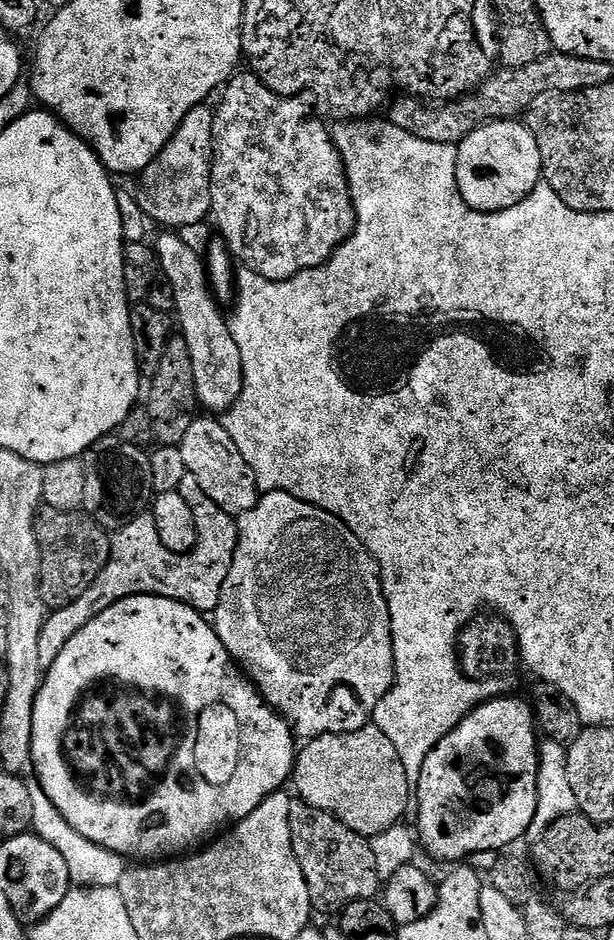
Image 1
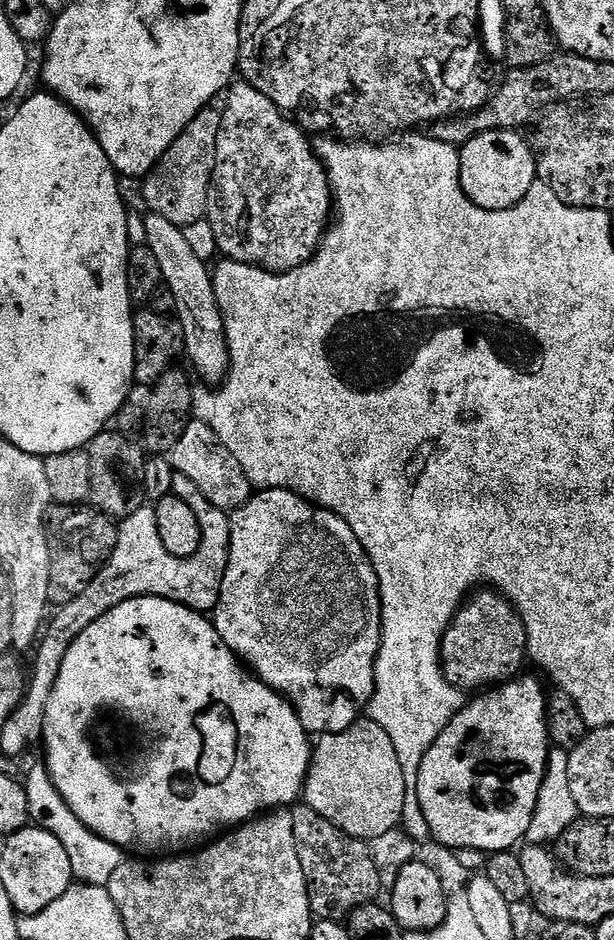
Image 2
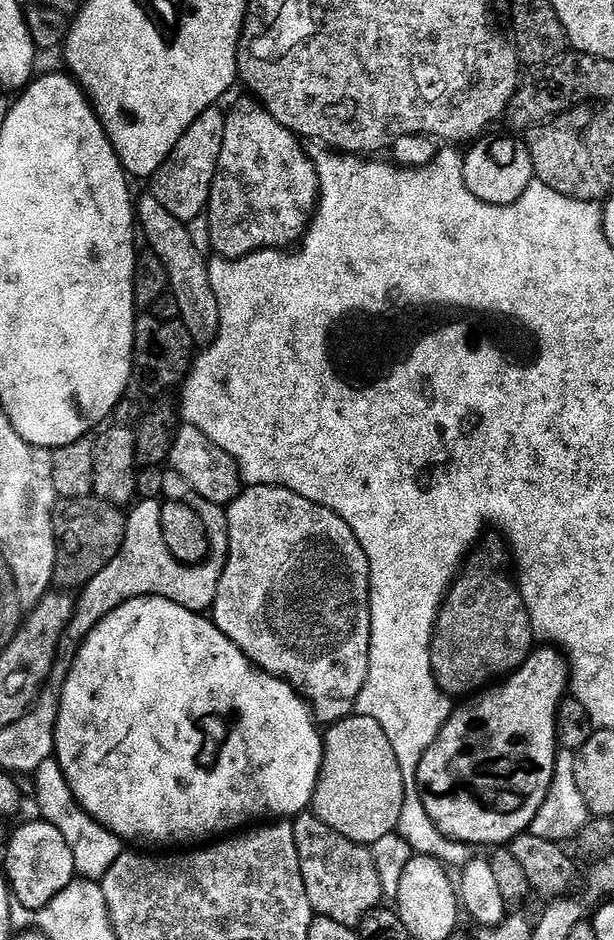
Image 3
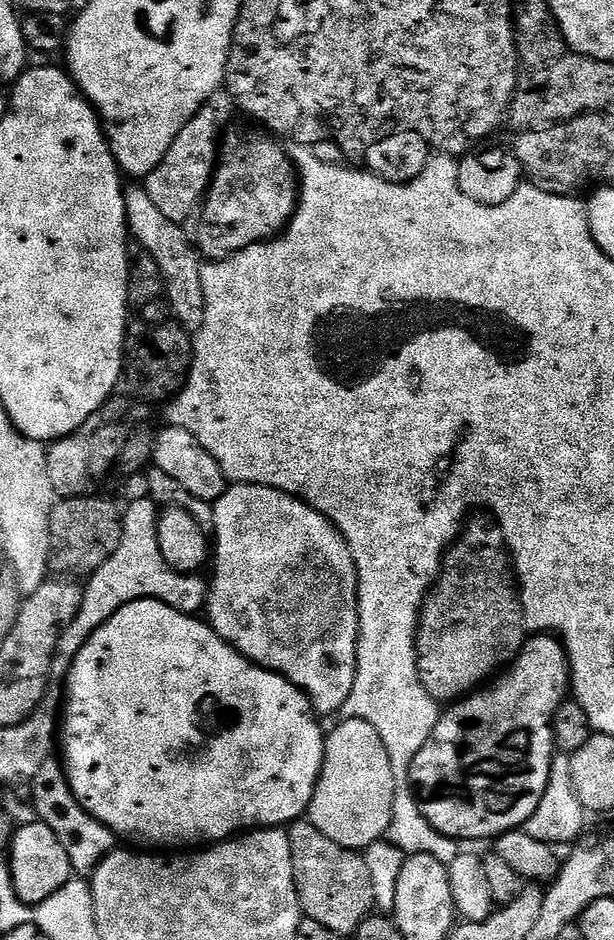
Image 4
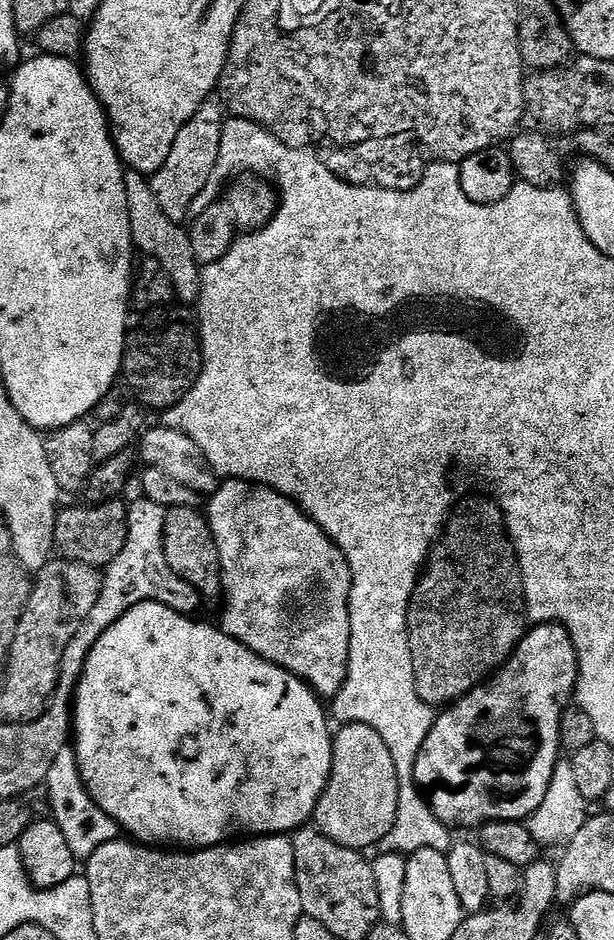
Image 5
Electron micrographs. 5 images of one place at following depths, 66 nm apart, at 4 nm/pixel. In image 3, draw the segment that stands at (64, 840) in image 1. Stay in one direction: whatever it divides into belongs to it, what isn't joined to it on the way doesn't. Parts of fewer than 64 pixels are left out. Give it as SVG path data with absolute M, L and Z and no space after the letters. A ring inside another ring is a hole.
M55 759L42 762L42 766L38 766L35 770L34 779L36 779L36 804L40 807L39 815L47 824L54 826L54 830L58 830L62 838L66 838L66 846L70 846L70 854L74 854L77 877L103 881L110 866L114 866L114 862L118 862L118 858L126 850L125 841L106 831L101 824L96 823L91 816L87 816L81 810L69 792L68 783L60 774L60 765Z

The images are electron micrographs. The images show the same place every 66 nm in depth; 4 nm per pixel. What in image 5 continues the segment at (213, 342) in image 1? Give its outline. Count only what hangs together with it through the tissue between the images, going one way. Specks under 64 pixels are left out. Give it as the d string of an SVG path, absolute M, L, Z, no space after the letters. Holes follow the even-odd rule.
M125 171L124 185L126 186L126 206L130 210L130 230L132 242L137 249L144 251L145 257L162 262L162 270L170 274L172 285L176 291L179 303L195 305L200 298L201 265L197 264L194 252L190 246L187 231L179 223L166 214L162 214L162 206L158 206L158 198L154 198L149 177L141 172Z

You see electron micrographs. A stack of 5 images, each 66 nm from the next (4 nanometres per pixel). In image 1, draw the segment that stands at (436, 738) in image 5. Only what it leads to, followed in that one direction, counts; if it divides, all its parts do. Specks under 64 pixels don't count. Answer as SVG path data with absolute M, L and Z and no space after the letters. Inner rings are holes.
M501 694L479 704L422 762L422 774L414 786L414 800L420 803L418 840L423 851L425 848L436 860L464 862L482 850L500 852L515 840L523 841L530 822L534 822L534 810L538 810L539 769L538 729L531 703Z

